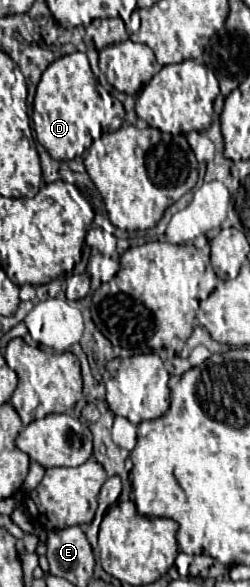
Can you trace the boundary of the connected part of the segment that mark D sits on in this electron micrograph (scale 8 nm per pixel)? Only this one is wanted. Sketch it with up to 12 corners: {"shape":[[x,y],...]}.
{"shape":[[84,52],[44,70],[32,120],[52,158],[114,132],[122,103]]}

